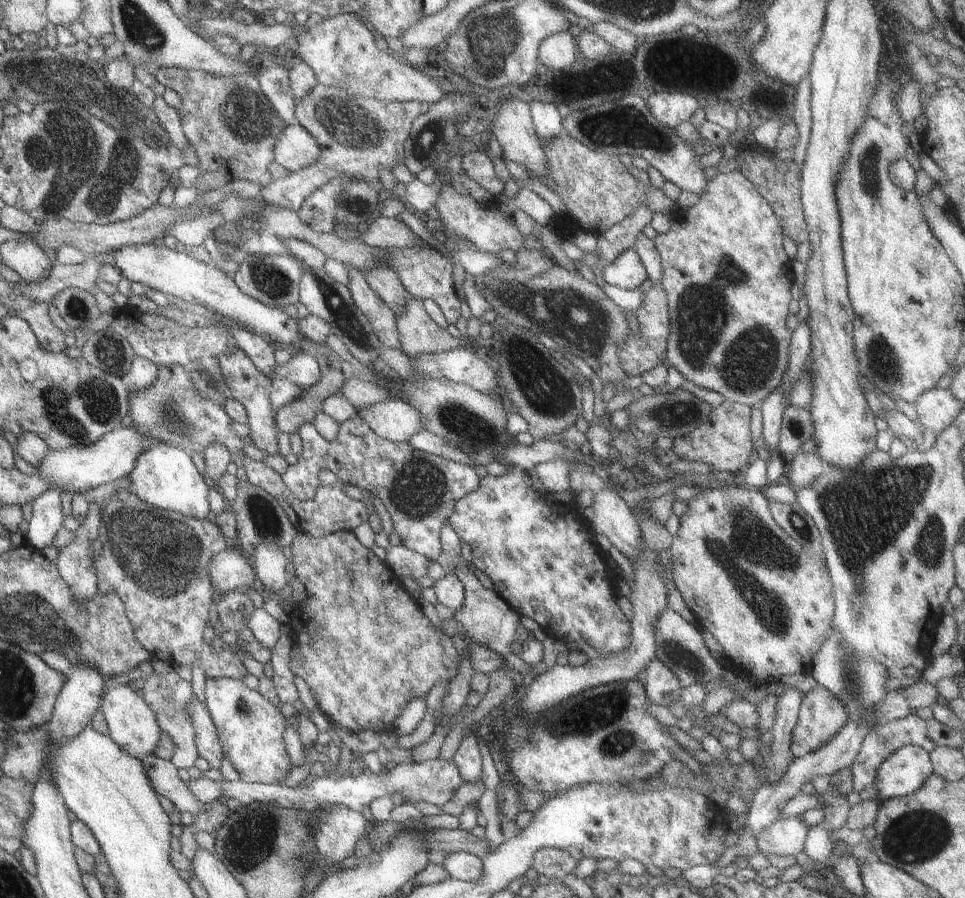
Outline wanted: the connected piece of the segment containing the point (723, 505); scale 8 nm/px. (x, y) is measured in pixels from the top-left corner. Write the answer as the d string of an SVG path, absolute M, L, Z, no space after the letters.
M726 485L715 488L709 487L705 489L705 492L687 500L685 504L687 504L685 514L678 517L679 527L676 534L672 536L668 549L671 553L672 580L687 608L697 616L703 629L715 638L715 642L723 650L725 657L733 658L737 662L737 666L741 666L743 673L757 672L757 685L767 685L771 682L777 682L781 676L805 672L807 664L811 664L813 655L819 650L825 636L827 636L830 618L833 614L832 584L827 569L823 570L821 560L807 556L801 550L801 545L797 544L797 541L793 540L782 528L779 528L769 512L767 500L759 489Z

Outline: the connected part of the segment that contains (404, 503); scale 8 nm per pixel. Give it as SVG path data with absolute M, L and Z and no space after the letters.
M357 414L338 423L334 440L321 437L312 422L301 424L296 432L301 439L301 452L295 464L289 465L281 474L281 480L297 500L313 498L319 486L317 474L321 470L333 472L339 486L356 486L381 500L390 516L392 532L397 534L405 548L421 554L430 562L442 560L439 530L448 522L457 500L477 488L478 478L472 466L415 450L406 441L383 439Z

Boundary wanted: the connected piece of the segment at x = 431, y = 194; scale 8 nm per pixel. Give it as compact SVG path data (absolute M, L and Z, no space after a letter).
M437 178L430 184L423 184L417 179L406 184L399 183L393 197L399 198L412 213L425 212L435 206L439 186L441 184Z

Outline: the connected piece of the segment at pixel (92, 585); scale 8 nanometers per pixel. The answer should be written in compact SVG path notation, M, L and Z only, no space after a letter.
M111 495L109 498L89 503L89 510L85 520L73 534L73 540L63 548L59 549L56 559L53 561L59 576L73 592L73 598L77 602L89 600L96 592L96 572L89 558L91 541L97 537L101 508L107 504L107 500L116 498Z

